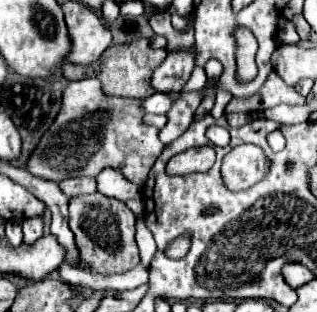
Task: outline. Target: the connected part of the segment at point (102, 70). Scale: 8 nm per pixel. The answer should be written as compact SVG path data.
M138 39L132 41L128 45L112 45L108 47L102 57L86 67L78 67L72 63L64 63L62 65L62 75L66 81L80 81L80 79L98 79L102 83L102 91L104 95L116 95L116 97L132 97L132 99L146 99L150 95L154 95L154 89L150 85L152 73L156 67L160 67L160 63L166 59L166 51L164 49L150 49L148 39Z

